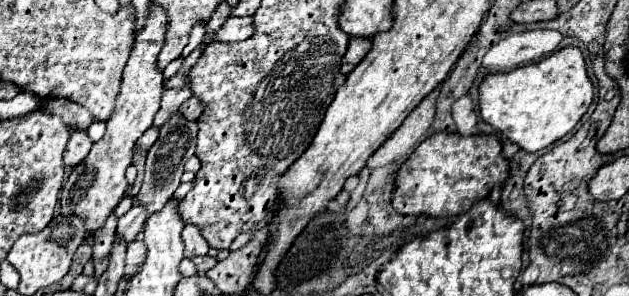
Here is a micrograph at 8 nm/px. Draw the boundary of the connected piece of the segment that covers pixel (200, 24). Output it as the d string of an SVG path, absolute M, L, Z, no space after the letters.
M197 21L193 27L191 27L191 33L189 33L189 43L185 45L185 49L183 49L183 57L187 57L201 41L203 41L203 35L205 35L205 31L207 31L207 23L205 21Z

